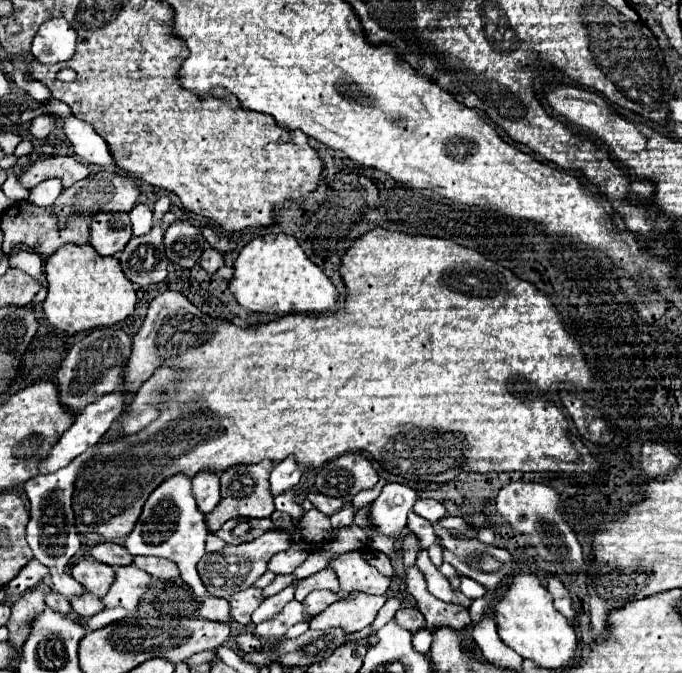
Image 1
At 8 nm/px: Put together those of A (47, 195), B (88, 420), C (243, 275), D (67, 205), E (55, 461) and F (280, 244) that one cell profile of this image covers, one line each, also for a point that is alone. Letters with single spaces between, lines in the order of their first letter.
A
B E
C F
D

